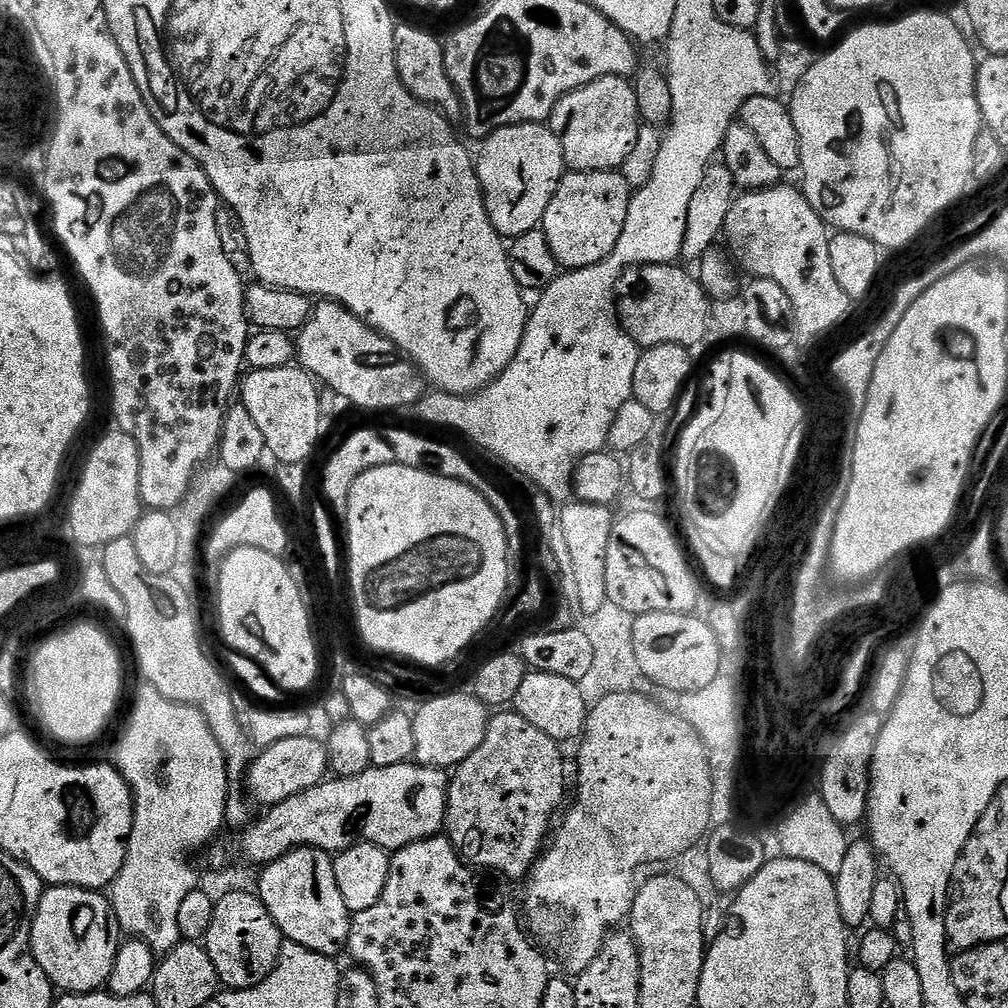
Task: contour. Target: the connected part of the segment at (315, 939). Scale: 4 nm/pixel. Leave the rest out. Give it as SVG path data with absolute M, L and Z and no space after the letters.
M295 848L261 871L264 873L260 876L258 895L287 943L306 946L306 950L314 950L314 954L336 958L339 952L343 953L348 947L353 913L349 912L342 893L338 891L332 862L333 857L329 853L317 848Z

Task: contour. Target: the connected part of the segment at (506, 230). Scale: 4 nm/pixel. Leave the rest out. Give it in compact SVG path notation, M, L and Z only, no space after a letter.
M544 122L511 124L483 137L481 144L484 145L480 148L480 156L478 152L475 157L476 173L484 191L486 214L490 214L494 230L498 230L498 234L505 238L515 238L527 232L537 231L543 225L546 206L550 206L550 198L554 198L560 179L564 177L566 171L559 135Z

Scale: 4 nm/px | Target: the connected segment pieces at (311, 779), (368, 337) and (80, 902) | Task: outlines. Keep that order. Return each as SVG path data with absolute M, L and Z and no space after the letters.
M309 734L271 741L265 747L268 749L253 759L246 777L246 788L255 803L257 800L258 803L264 804L263 806L271 806L286 802L286 798L294 798L294 794L302 794L324 783L330 772L328 750L325 741L315 740L314 736Z
M321 299L317 304L320 305L311 309L308 320L298 333L298 360L305 372L315 377L321 385L336 391L341 401L349 400L354 407L369 408L372 412L384 412L387 408L411 409L423 398L426 393L425 377L411 360L402 358L391 340L334 300Z
M52 886L40 897L36 917L32 919L32 953L61 993L103 989L110 970L114 970L114 958L121 943L120 924L112 913L111 899L103 891Z

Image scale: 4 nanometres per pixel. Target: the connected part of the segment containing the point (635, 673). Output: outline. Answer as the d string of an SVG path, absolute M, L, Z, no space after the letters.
M607 603L598 614L587 617L586 631L594 645L594 663L587 680L581 681L583 700L590 706L602 702L611 694L635 691L641 679L638 658L634 651L634 617L631 612Z

